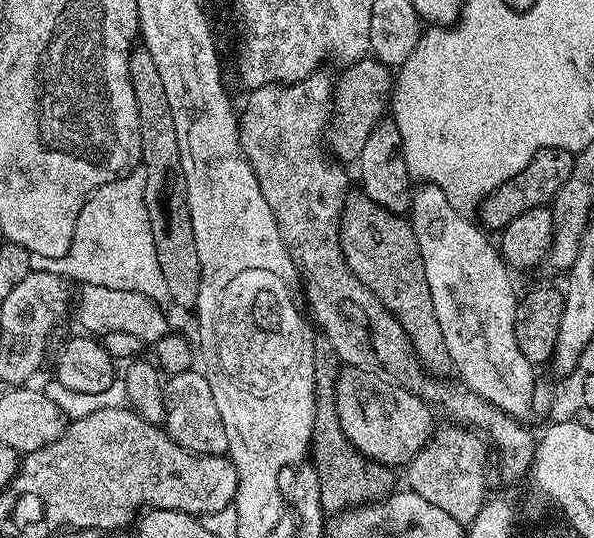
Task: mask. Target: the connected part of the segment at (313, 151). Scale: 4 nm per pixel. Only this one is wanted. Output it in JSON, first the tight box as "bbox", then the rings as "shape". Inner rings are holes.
{"bbox":[238,72,534,478],"shape":[[[324,72],[311,73],[289,85],[263,85],[253,89],[244,101],[244,110],[241,108],[238,113],[240,146],[258,179],[262,195],[266,195],[266,203],[274,211],[282,239],[300,273],[311,320],[330,339],[345,366],[379,370],[429,407],[440,405],[449,422],[471,426],[487,438],[493,450],[500,452],[505,478],[527,474],[534,456],[534,441],[524,437],[521,422],[482,400],[467,385],[452,379],[437,379],[427,373],[416,360],[402,323],[350,271],[340,246],[340,216],[350,196],[348,173],[341,162],[330,160],[326,152],[326,130],[334,113],[334,77]]]}

